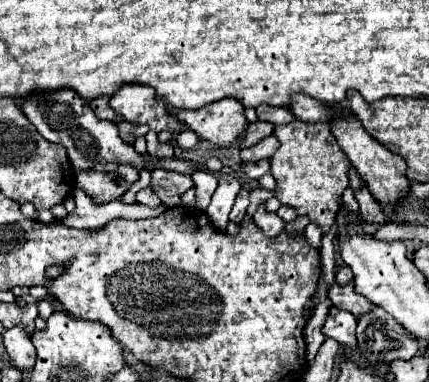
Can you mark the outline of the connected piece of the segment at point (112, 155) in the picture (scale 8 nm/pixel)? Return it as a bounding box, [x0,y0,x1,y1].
[21,89,195,175]

